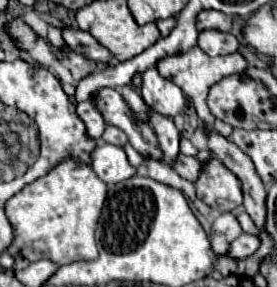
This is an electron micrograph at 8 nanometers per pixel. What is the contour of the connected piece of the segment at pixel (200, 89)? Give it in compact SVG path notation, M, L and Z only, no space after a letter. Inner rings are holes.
M192 47L192 49L188 49L186 53L180 53L180 55L166 55L164 59L160 59L160 61L156 63L156 69L158 69L158 73L160 73L162 77L166 77L166 79L170 79L172 83L176 83L176 85L194 101L196 113L198 113L198 117L200 117L200 127L198 127L198 129L200 129L204 135L208 135L208 133L210 133L210 127L212 127L212 123L214 123L214 117L212 117L212 113L210 113L208 105L206 105L208 89L210 89L214 83L218 83L222 77L244 71L244 69L246 69L246 61L244 61L244 57L242 57L240 53L232 53L232 55L226 55L226 57L210 57L210 55L206 55L200 47Z

